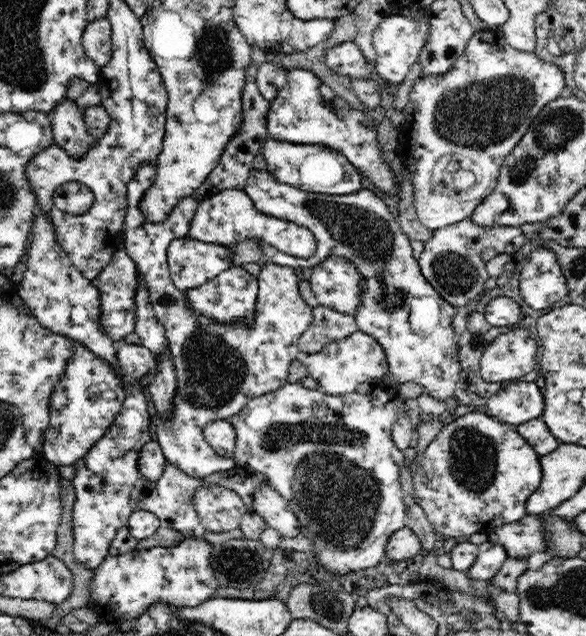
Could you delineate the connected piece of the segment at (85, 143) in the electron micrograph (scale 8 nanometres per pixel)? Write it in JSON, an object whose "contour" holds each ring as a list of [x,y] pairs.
{"contour":[[[63,99],[50,113],[52,140],[71,156],[81,156],[96,143],[87,132],[83,110],[75,102]]]}

